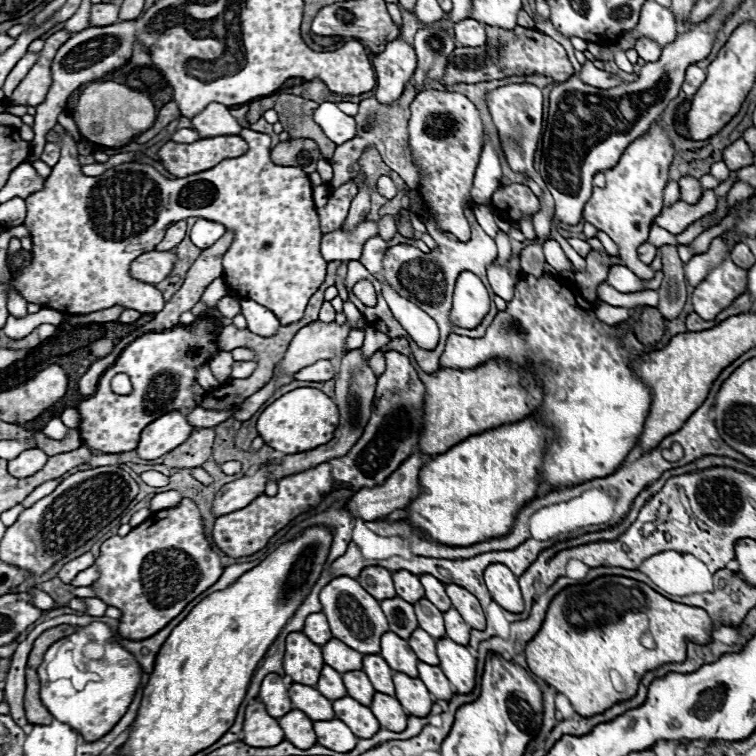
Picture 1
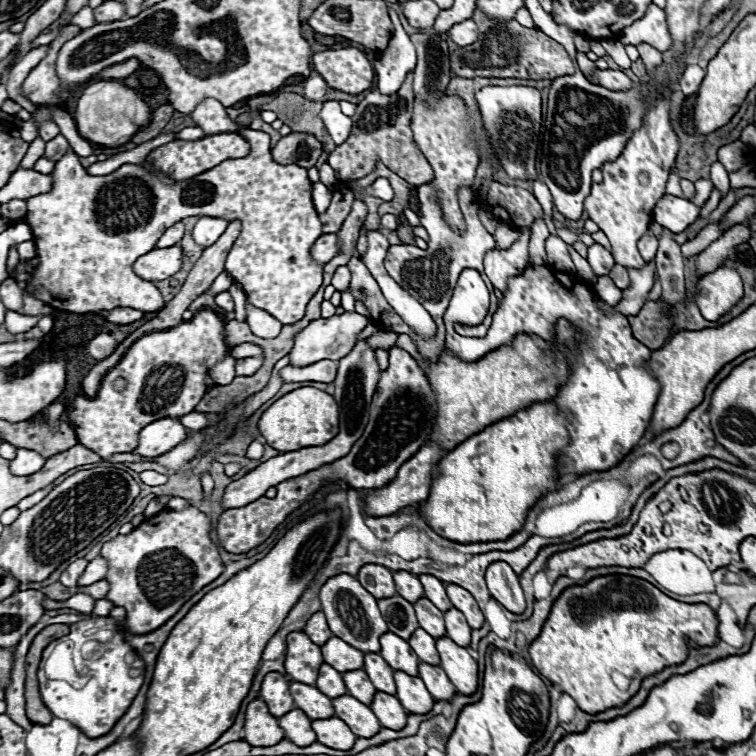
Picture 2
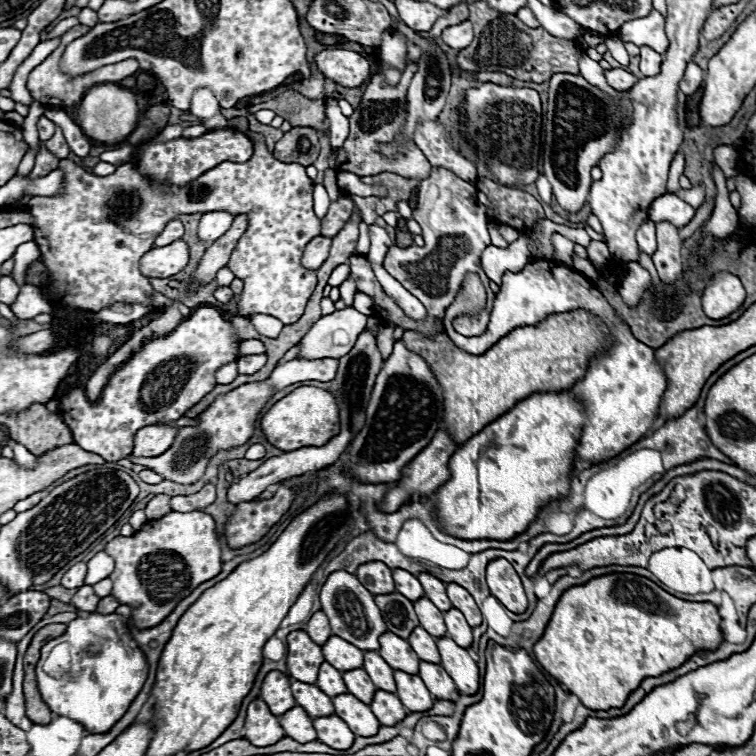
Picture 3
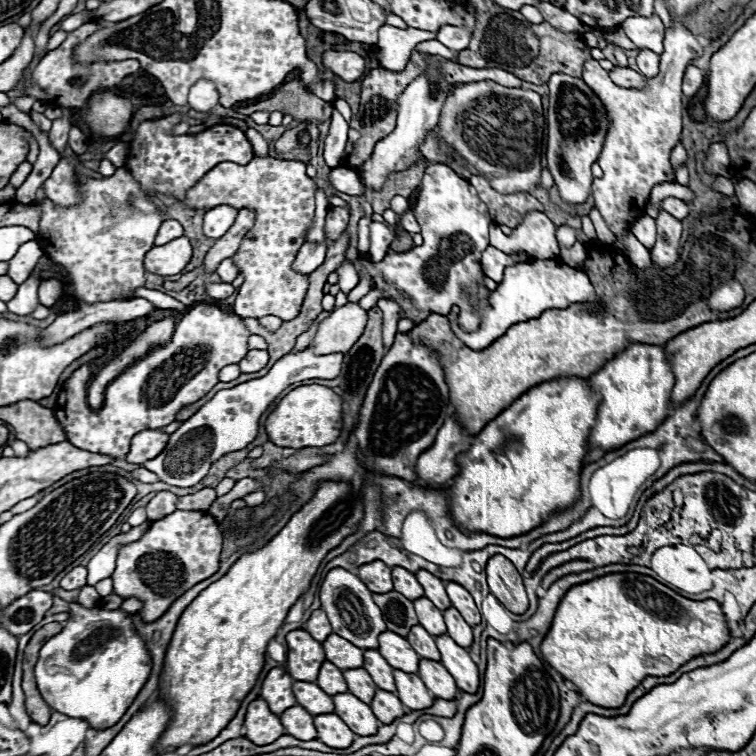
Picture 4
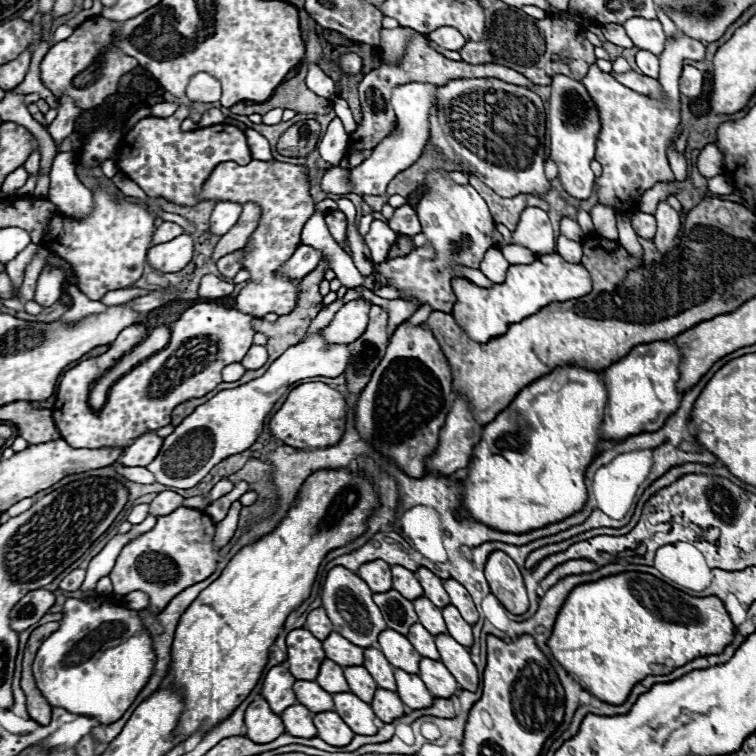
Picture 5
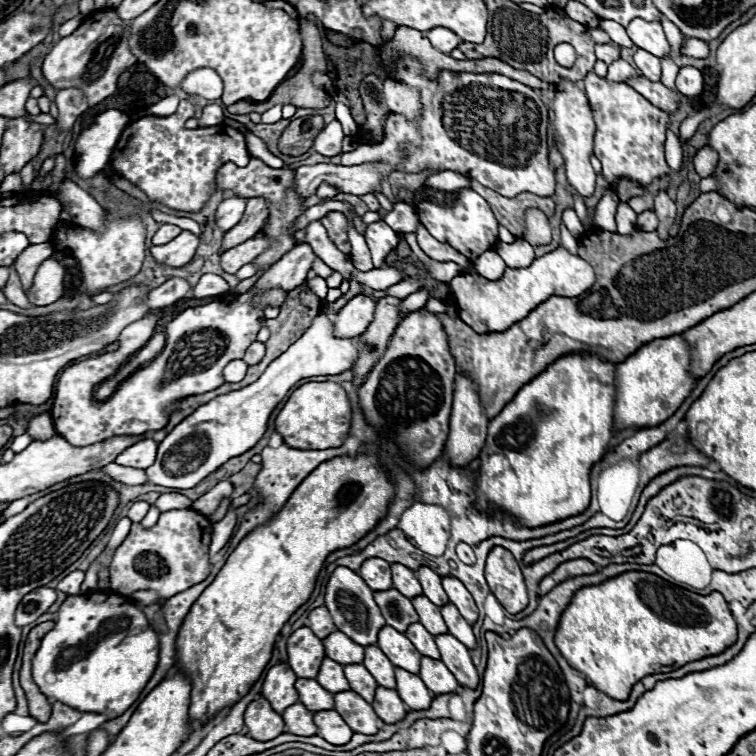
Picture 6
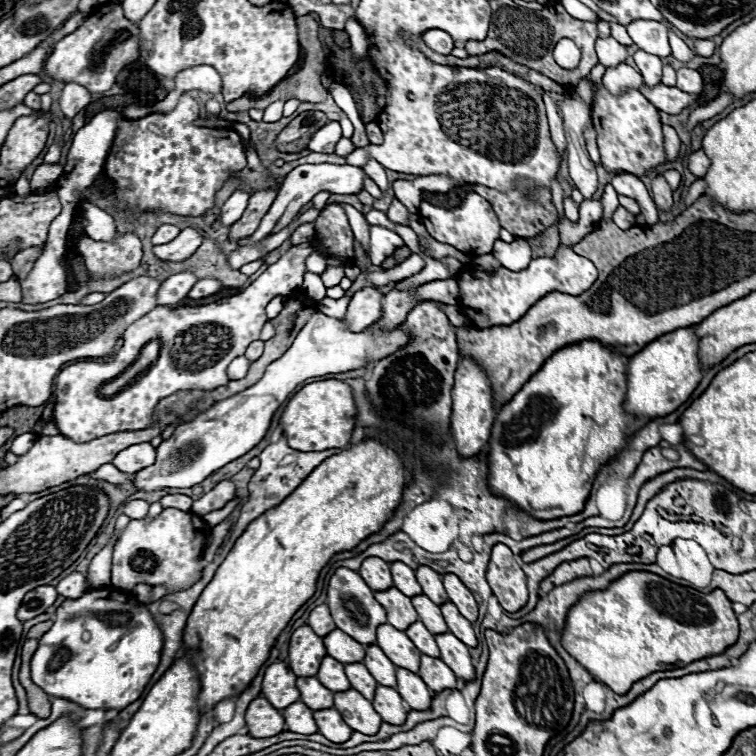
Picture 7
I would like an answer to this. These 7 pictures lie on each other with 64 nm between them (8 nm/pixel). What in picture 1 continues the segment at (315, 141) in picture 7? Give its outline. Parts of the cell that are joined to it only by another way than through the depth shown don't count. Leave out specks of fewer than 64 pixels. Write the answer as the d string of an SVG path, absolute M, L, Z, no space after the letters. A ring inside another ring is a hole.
M322 102L314 110L314 122L336 144L352 140L354 132L356 132L356 120L352 116L346 116L344 112L340 112L334 102Z

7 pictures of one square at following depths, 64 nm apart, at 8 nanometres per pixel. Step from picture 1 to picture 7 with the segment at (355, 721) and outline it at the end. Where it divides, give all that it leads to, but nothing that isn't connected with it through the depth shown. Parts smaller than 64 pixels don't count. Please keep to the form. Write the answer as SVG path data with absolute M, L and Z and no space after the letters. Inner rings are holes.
M352 688L346 692L334 694L334 708L342 712L342 718L346 720L346 724L350 724L350 728L356 732L372 736L378 732L382 724L382 718L378 716L378 712L374 712L372 704Z

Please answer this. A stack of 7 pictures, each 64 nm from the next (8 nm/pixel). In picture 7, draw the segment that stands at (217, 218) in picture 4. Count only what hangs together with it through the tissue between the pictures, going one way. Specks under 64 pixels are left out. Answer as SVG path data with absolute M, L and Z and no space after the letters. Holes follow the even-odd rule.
M236 190L226 202L224 206L220 208L220 222L224 226L230 226L234 224L234 220L238 220L238 216L242 216L242 212L246 210L246 204L248 204L248 198L250 194L246 194L244 190Z

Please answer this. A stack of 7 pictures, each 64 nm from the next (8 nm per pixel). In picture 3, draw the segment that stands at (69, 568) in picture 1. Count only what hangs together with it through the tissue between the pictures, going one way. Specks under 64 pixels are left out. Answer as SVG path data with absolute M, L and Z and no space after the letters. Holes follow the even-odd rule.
M78 562L62 576L62 586L64 588L80 588L84 584L84 576L86 576L86 562Z

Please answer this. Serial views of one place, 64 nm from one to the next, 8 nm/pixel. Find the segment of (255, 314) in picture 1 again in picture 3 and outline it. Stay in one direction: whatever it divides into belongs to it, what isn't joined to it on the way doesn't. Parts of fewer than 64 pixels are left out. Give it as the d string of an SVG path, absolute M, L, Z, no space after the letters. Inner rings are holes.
M258 314L258 316L250 316L250 322L254 324L256 332L260 336L266 336L266 338L276 338L282 330L282 322L274 316L266 316L266 314Z

